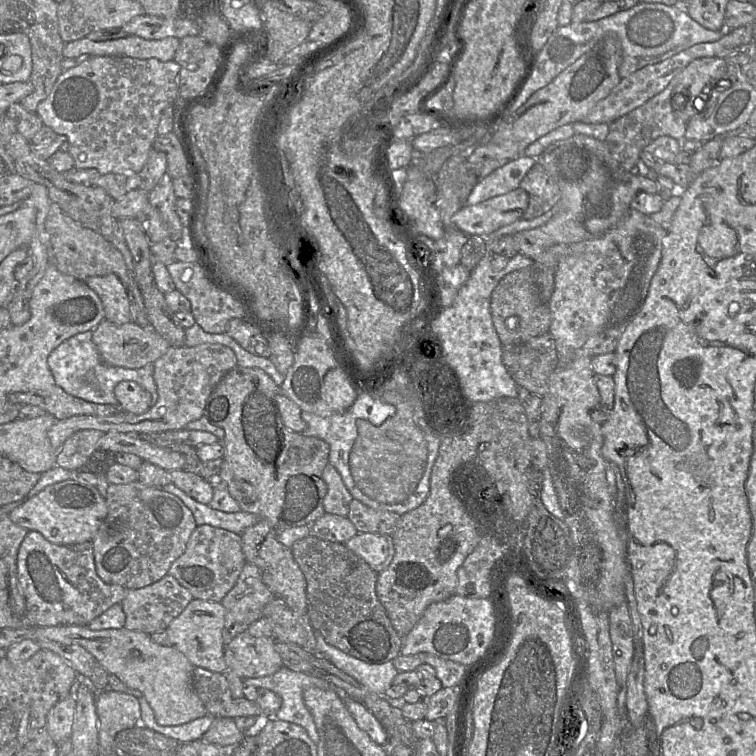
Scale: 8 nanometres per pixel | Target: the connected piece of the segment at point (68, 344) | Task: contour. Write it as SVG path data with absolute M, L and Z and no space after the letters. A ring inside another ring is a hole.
M92 331L77 334L60 344L49 356L48 366L56 386L67 394L81 400L118 406L115 387L122 381L134 381L151 395L151 406L158 401L157 387L154 381L154 364L147 364L140 369L127 369L105 364L92 341Z

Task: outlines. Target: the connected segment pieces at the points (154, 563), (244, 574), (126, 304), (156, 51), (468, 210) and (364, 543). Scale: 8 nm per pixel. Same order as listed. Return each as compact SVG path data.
M139 481L110 484L106 501L108 514L92 540L98 576L108 584L127 589L140 589L162 579L168 574L171 564L185 551L188 539L197 526L191 510L177 496Z
M246 562L236 584L220 602L225 609L224 645L260 619L264 607L274 598L262 580L260 569Z
M109 274L88 277L83 282L100 297L105 311L105 320L117 325L133 322L128 293L118 276Z
M121 29L91 32L87 36L65 43L63 58L77 58L83 54L90 56L131 57L137 59L156 58L167 62L174 60L180 39L166 37L148 40L131 35Z
M520 188L472 206L464 206L451 217L454 228L468 236L484 239L497 229L522 218L528 195Z
M357 533L345 546L361 557L377 573L385 570L394 556L391 535L377 533Z

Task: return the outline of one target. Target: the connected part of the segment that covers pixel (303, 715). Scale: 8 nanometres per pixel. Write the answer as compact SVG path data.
M284 666L271 675L243 680L246 685L255 686L257 689L265 688L276 693L282 703L273 717L302 726L310 739L318 743L318 731L313 716L304 703L303 691L308 687L330 688L332 686L329 682L303 672L292 671Z

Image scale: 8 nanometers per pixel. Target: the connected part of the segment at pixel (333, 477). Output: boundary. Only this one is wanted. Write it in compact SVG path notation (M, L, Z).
M330 463L323 471L323 480L328 487L323 501L325 512L347 517L350 503L354 498L345 486L339 472Z

